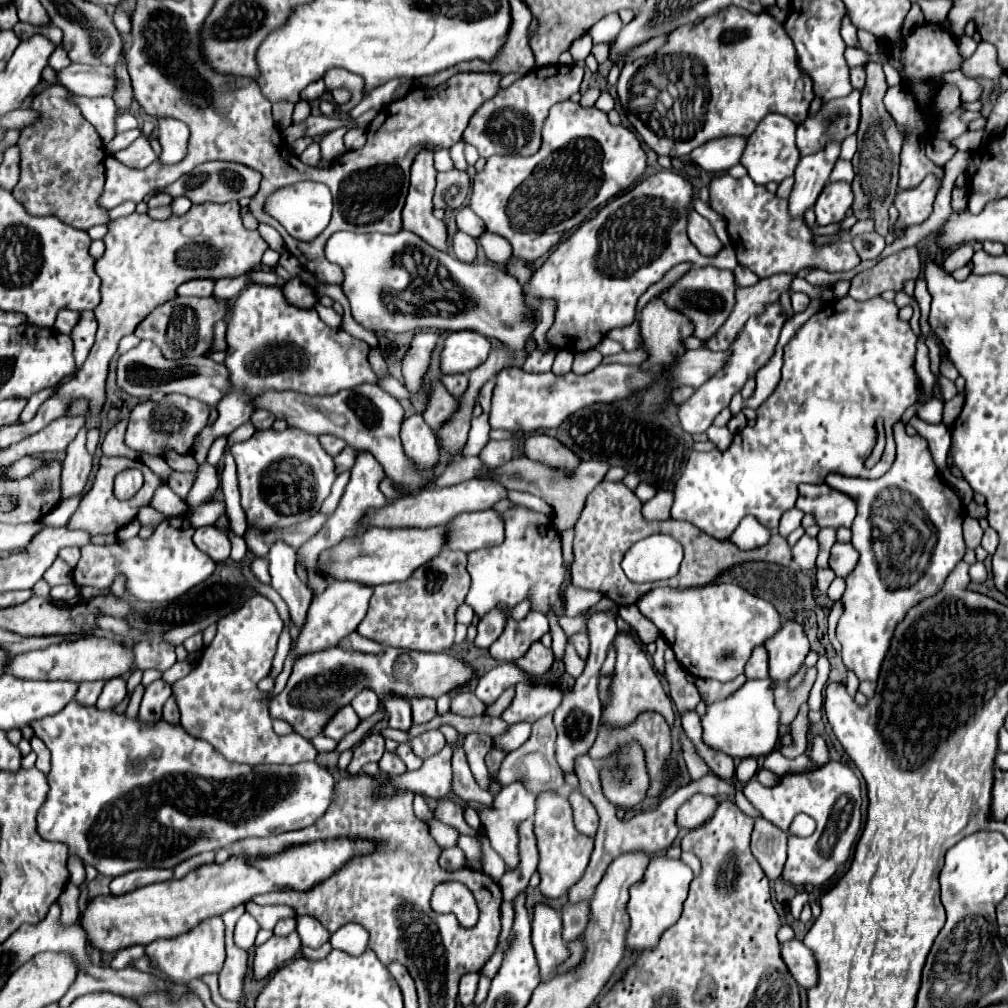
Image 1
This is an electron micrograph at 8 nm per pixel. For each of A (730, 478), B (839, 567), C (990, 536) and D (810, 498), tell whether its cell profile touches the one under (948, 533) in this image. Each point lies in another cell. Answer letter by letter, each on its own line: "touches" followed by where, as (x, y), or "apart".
A: touches (871, 478)
B: touches (857, 561)
C: apart
D: touches (848, 497)

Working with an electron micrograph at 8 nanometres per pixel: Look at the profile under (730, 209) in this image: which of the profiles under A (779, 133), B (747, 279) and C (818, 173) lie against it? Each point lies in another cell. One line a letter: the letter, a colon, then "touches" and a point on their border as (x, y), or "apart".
A: touches (753, 180)
B: touches (749, 270)
C: touches (790, 212)

